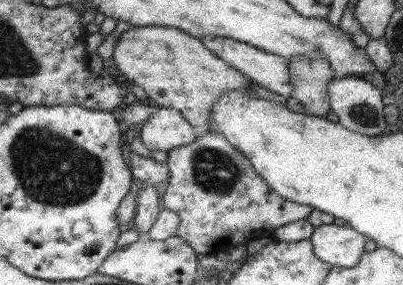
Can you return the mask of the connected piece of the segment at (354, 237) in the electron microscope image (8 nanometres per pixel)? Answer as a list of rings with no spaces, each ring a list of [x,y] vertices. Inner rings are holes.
[[[320,225],[313,228],[308,238],[312,252],[325,263],[342,268],[360,263],[365,236],[349,226]]]

